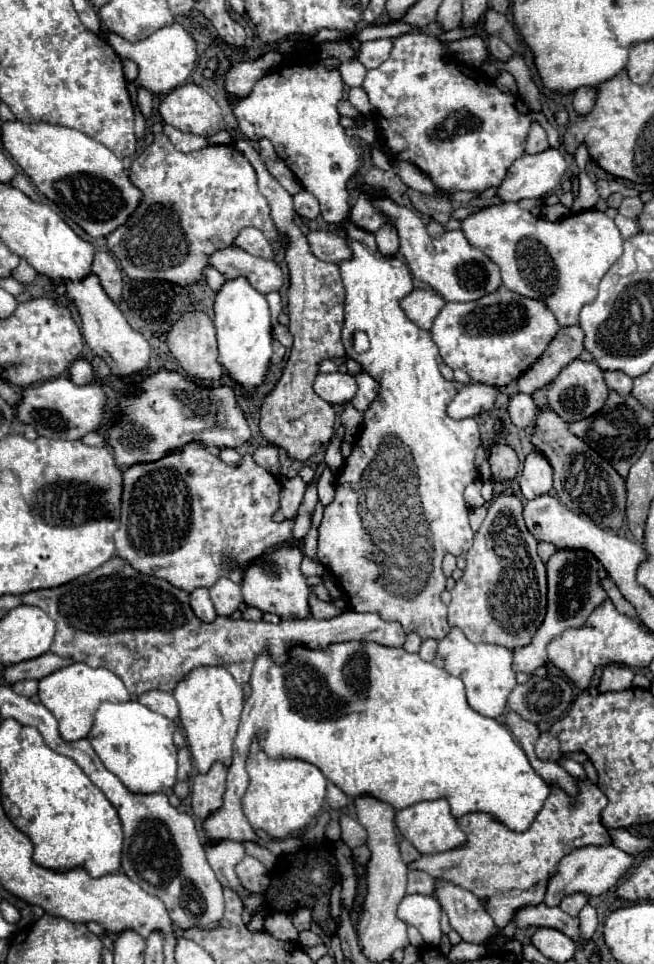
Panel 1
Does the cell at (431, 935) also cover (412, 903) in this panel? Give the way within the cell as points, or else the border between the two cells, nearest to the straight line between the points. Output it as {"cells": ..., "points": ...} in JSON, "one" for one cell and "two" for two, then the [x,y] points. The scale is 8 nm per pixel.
{"cells":"one","points":[[431,934]]}

